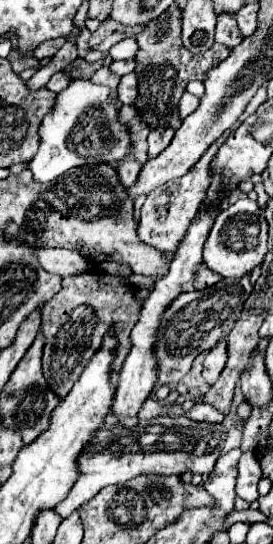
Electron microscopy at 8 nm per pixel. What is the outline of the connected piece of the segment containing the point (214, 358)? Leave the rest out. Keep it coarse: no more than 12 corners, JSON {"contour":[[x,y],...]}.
{"contour":[[221,339],[203,363],[203,379],[211,385],[219,379],[227,361],[227,343]]}

